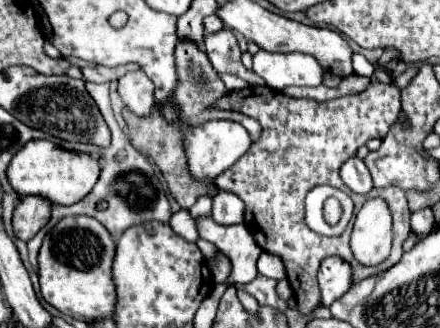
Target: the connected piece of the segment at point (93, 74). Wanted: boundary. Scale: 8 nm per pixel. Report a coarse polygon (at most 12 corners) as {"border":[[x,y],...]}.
{"border":[[137,65],[83,67],[83,81],[115,81]]}

